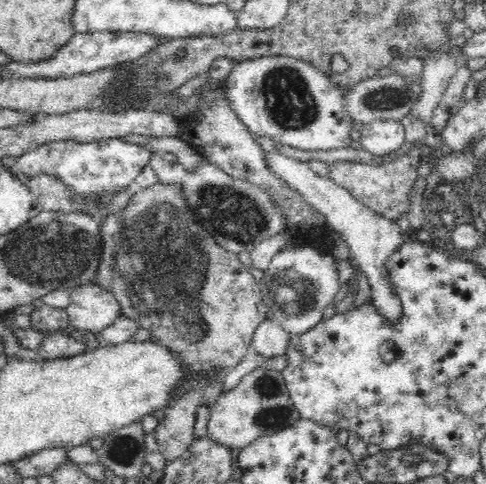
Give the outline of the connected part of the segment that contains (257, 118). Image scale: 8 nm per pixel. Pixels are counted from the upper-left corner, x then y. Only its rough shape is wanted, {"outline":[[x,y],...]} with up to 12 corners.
{"outline":[[290,56],[237,62],[225,99],[255,136],[352,146],[351,88]]}

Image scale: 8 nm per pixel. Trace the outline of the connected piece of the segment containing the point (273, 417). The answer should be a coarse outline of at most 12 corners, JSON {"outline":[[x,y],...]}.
{"outline":[[256,368],[210,409],[237,452],[301,419],[283,374]]}

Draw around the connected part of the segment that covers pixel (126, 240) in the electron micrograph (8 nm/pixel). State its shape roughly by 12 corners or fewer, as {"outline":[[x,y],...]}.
{"outline":[[139,188],[102,220],[95,283],[192,373],[154,431],[193,443],[213,373],[267,311],[259,282],[187,210]]}

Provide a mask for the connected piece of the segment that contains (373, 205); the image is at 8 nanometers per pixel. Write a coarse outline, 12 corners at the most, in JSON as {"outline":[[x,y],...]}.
{"outline":[[338,161],[327,176],[396,222],[410,212],[420,162]]}

